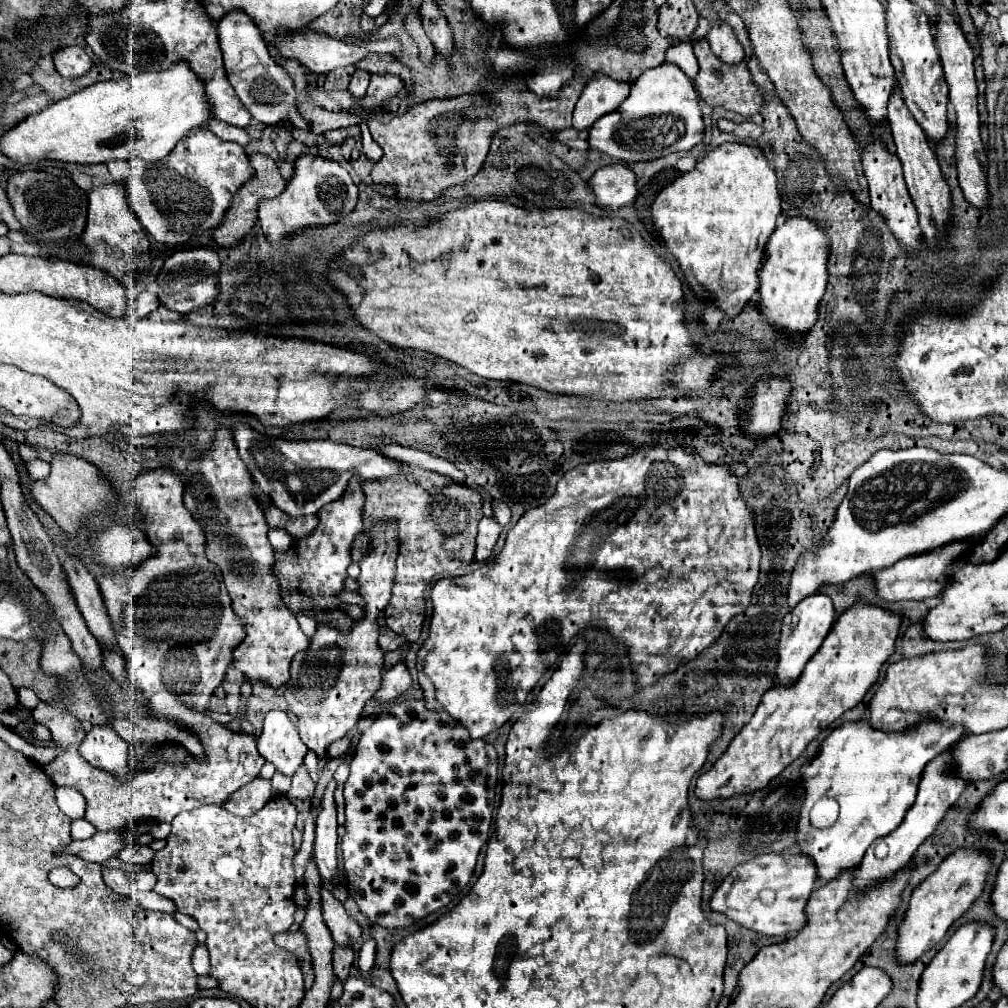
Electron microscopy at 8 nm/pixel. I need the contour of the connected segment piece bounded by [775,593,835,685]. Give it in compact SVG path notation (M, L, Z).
M823 593L803 599L801 603L797 603L797 607L791 613L785 615L783 627L781 627L781 641L779 641L779 665L775 669L779 683L787 685L801 675L801 671L805 669L805 663L817 653L817 649L825 641L833 621L835 621L833 601Z

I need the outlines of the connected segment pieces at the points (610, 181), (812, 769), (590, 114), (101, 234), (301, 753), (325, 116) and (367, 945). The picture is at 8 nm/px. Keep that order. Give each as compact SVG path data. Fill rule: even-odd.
M623 163L601 167L591 177L597 205L605 211L617 211L637 197L637 175Z
M923 717L913 729L903 733L877 731L867 719L845 721L831 731L821 743L819 755L801 767L807 795L799 817L797 845L801 847L801 853L815 859L819 871L817 885L825 885L835 879L841 869L861 863L873 841L889 835L901 825L915 803L925 765L957 743L963 733L965 729L961 725L947 727L929 717ZM821 797L835 799L841 809L839 819L825 829L813 827L809 821L809 811Z
M597 73L597 77L587 83L581 99L575 105L573 129L589 129L601 115L607 115L617 109L627 95L627 83L619 83L607 75Z
M121 181L105 183L99 187L93 187L89 191L89 215L87 215L87 227L81 235L81 243L87 247L85 263L93 265L115 279L119 279L125 287L133 287L137 283L135 273L143 273L149 269L149 243L145 243L143 227L139 219L129 211L127 199L125 199L125 187Z
M269 711L263 721L263 731L257 739L257 749L265 761L273 763L277 771L291 777L307 753L305 743L299 739L295 723L285 711Z
M305 99L299 103L299 113L311 121L311 129L313 133L323 133L327 129L339 129L339 127L347 127L347 125L353 125L353 123L361 123L363 117L361 115L355 115L353 111L349 109L341 109L337 113L333 111L327 111L327 109L321 109L319 105L315 105L313 99Z
M367 939L367 941L363 943L363 947L361 947L361 951L359 951L359 959L357 959L359 969L361 969L365 975L369 975L369 973L373 971L373 967L375 967L375 955L377 955L377 945L375 945L373 939Z

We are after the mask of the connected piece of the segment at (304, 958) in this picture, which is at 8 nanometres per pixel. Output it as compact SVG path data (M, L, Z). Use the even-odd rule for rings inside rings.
M301 931L281 933L275 937L275 943L299 959L299 967L305 977L305 989L309 989L309 985L313 985L313 971L311 971L311 955L307 951L307 943L305 943L303 933Z

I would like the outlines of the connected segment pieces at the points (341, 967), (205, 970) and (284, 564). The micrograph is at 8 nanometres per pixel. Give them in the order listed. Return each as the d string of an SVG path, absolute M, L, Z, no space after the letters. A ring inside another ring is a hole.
M335 947L333 951L333 971L337 975L337 979L341 979L341 983L349 977L349 969L355 961L355 955L349 947Z
M197 945L193 951L193 969L197 975L209 975L209 953L205 945Z
M353 475L353 481L349 481L349 487L345 487L345 495L341 495L341 499L333 503L327 503L321 513L317 513L319 525L315 527L315 531L305 539L295 539L289 551L275 551L273 563L273 571L277 571L281 599L291 609L291 613L295 617L305 615L313 619L319 627L329 625L341 635L349 635L349 631L353 629L353 617L341 609L343 603L339 601L337 593L345 587L347 567L351 565L353 541L363 527L365 495L361 481L363 479L357 479L357 475Z

